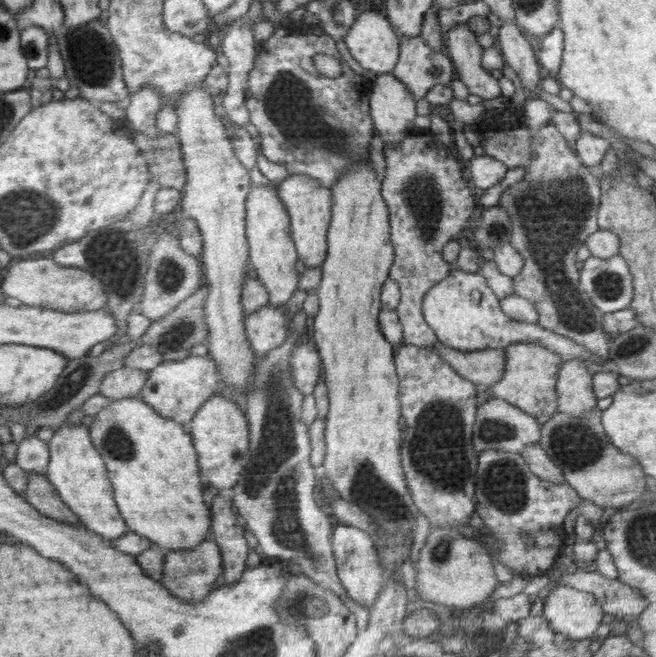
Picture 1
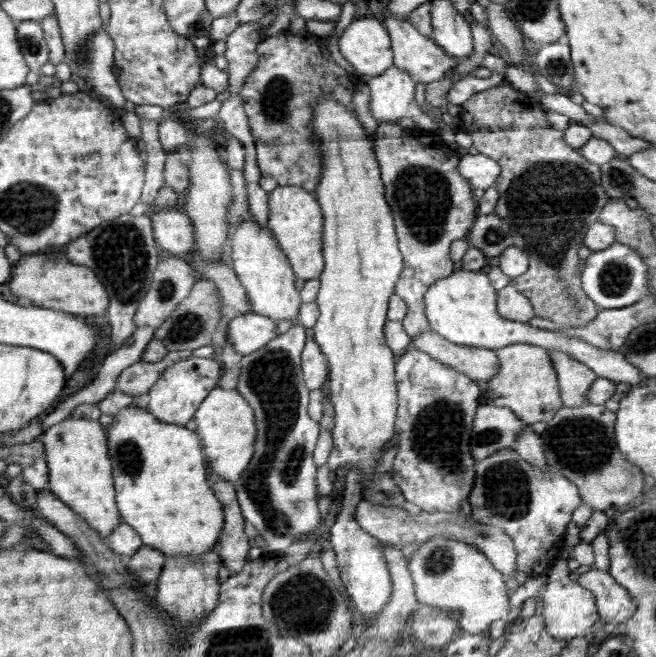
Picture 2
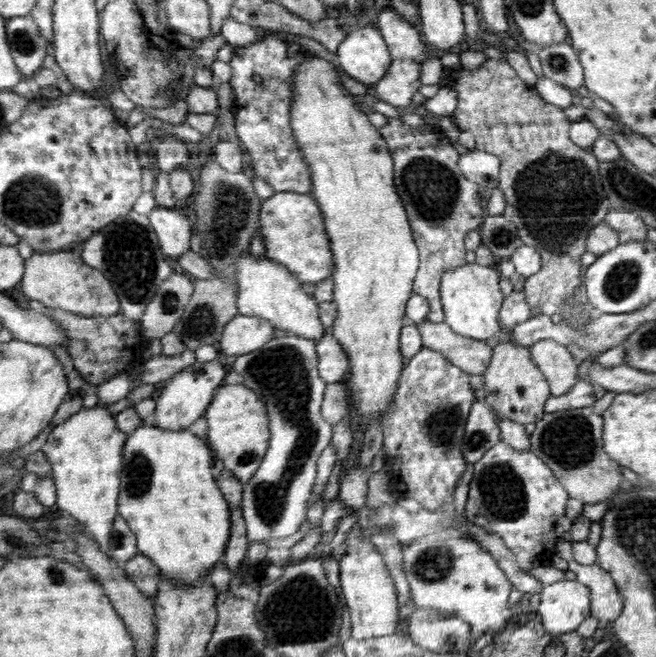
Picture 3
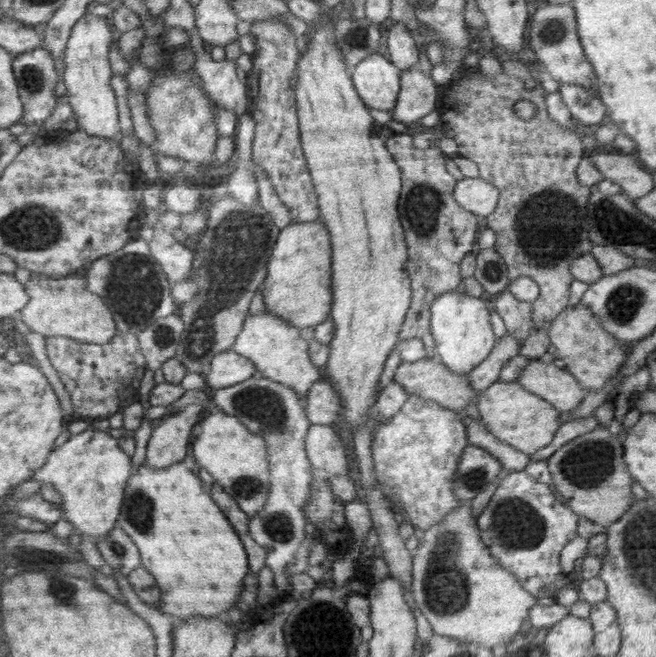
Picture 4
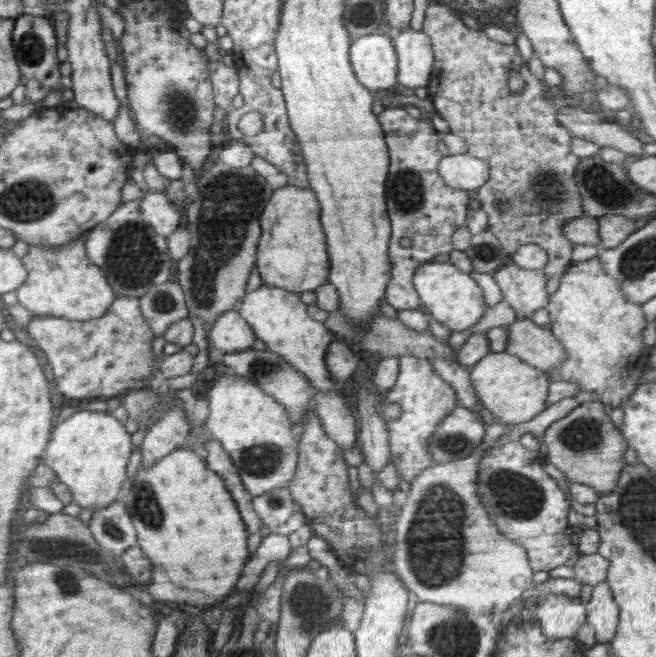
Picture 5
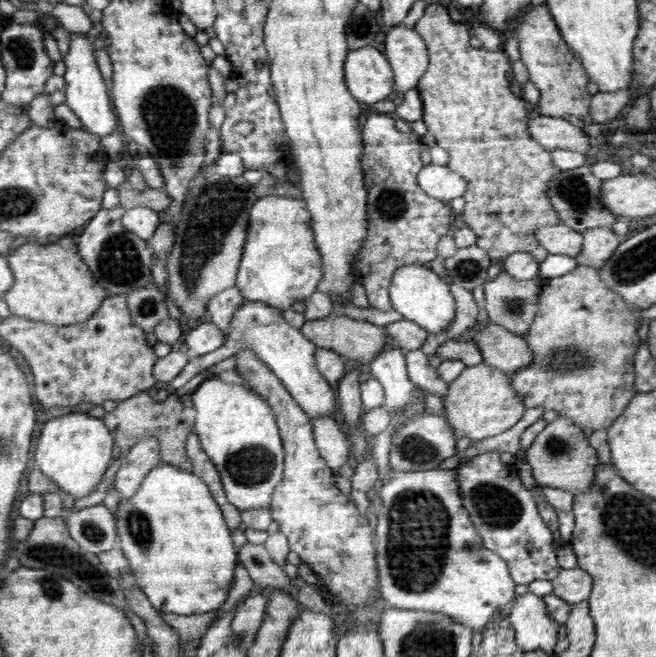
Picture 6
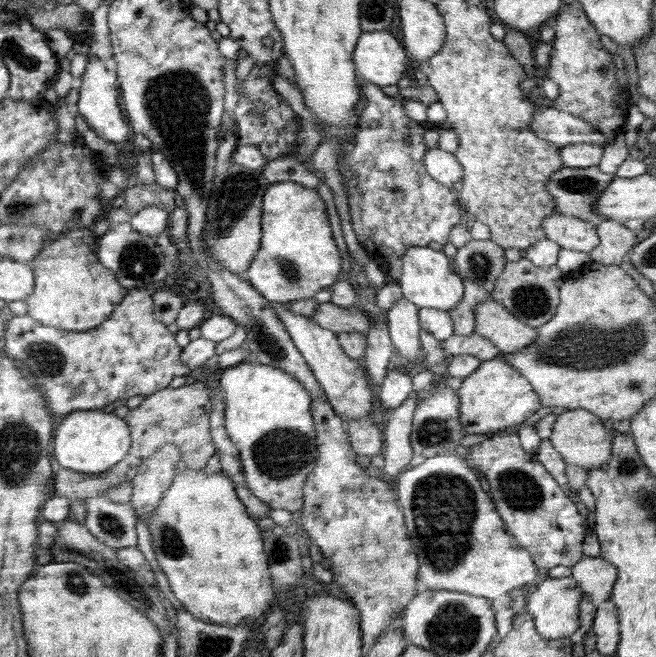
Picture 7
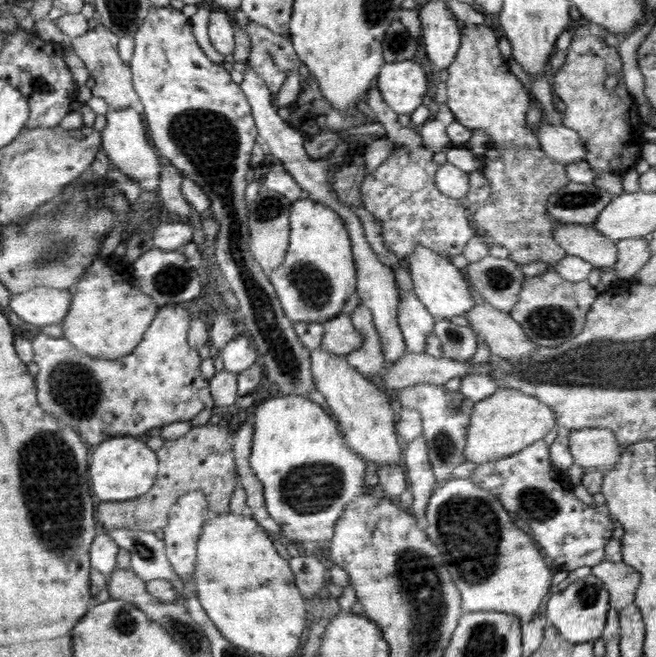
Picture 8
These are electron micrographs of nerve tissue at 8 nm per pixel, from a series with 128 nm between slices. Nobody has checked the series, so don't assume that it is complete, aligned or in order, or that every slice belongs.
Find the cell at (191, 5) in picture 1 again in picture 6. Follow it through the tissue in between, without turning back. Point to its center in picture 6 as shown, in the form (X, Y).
(197, 2)

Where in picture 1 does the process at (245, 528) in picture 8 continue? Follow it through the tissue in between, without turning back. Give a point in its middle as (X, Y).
(151, 462)

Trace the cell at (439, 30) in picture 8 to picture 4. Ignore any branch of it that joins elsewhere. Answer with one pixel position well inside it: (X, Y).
(420, 97)

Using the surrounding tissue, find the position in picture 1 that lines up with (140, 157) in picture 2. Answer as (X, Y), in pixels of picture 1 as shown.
(141, 156)

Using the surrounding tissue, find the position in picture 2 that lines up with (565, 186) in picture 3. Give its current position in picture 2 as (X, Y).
(559, 186)

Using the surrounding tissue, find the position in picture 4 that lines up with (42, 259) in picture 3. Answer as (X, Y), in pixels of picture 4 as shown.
(38, 285)

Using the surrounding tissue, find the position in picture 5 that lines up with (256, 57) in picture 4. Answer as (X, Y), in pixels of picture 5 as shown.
(240, 42)

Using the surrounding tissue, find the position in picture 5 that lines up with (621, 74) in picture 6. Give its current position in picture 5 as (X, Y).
(633, 60)

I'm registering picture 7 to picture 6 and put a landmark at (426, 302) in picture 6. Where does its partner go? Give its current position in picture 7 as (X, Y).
(442, 291)

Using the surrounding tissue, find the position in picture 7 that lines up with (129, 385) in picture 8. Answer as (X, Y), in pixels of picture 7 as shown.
(99, 358)

